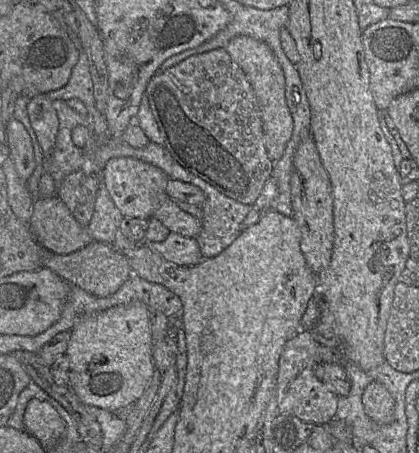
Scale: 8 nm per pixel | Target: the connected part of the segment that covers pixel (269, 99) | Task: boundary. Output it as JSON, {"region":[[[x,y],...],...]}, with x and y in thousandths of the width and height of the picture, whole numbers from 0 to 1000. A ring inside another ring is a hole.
{"region":[[[570,77],[554,84],[532,106],[578,152],[597,181],[623,247],[632,327],[644,353],[663,355],[699,294],[699,260],[680,219],[680,170],[647,106],[623,88]]]}

